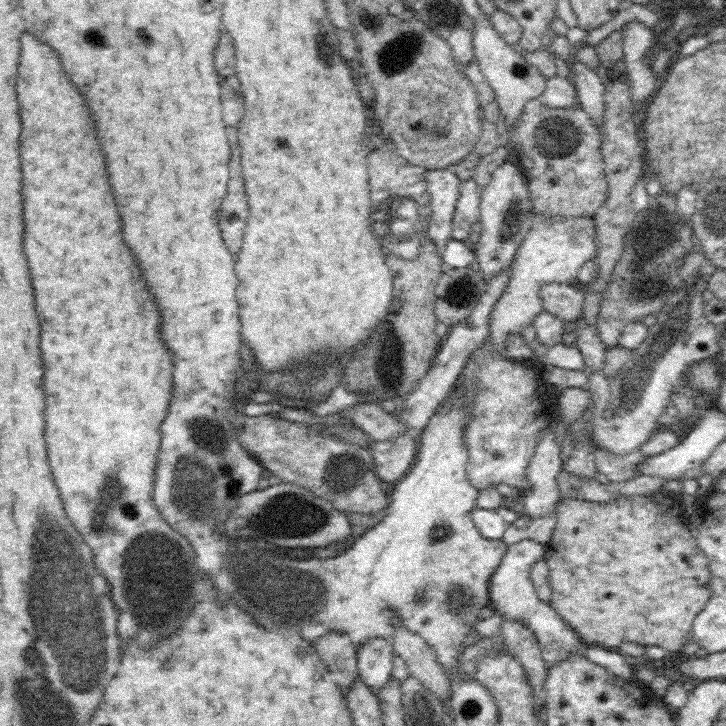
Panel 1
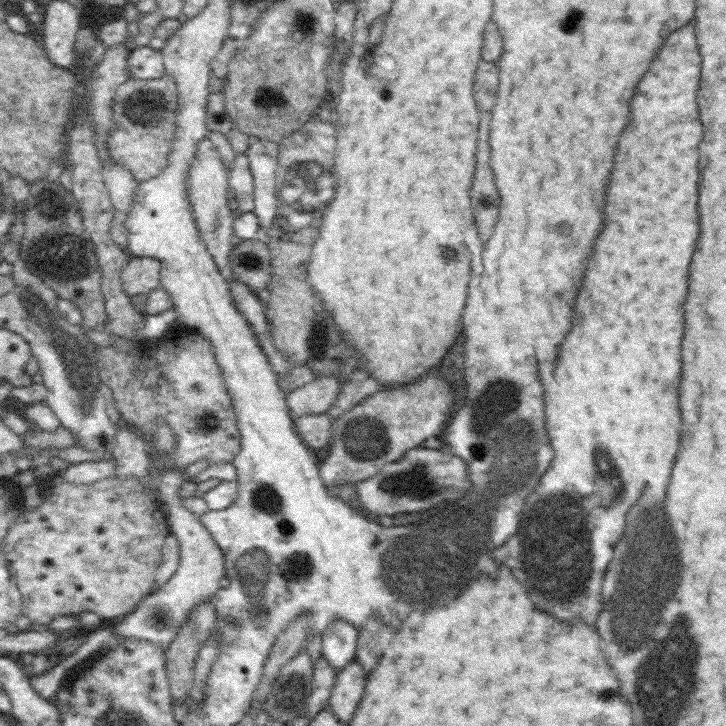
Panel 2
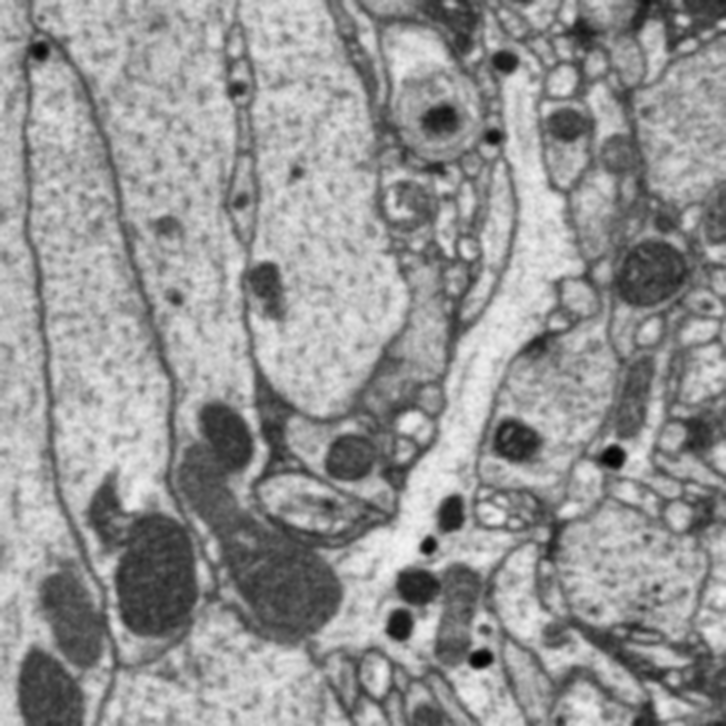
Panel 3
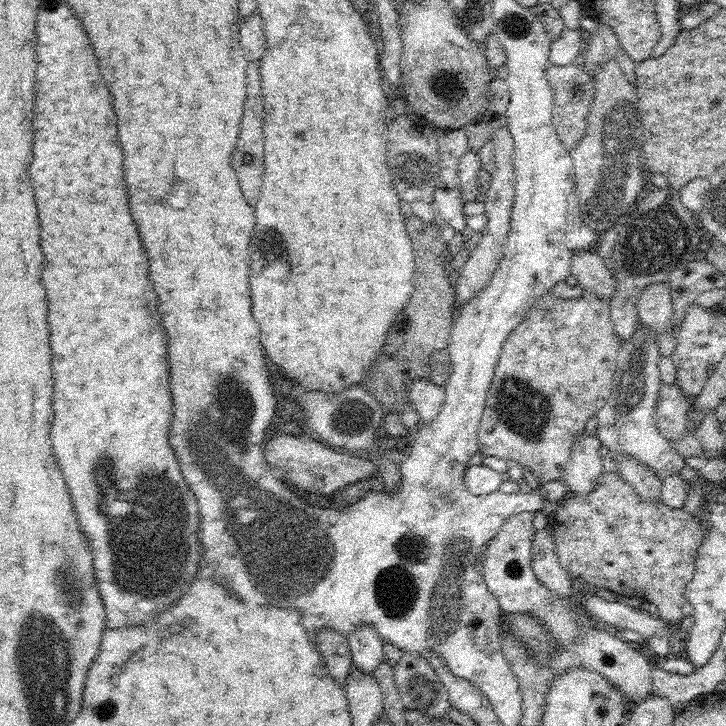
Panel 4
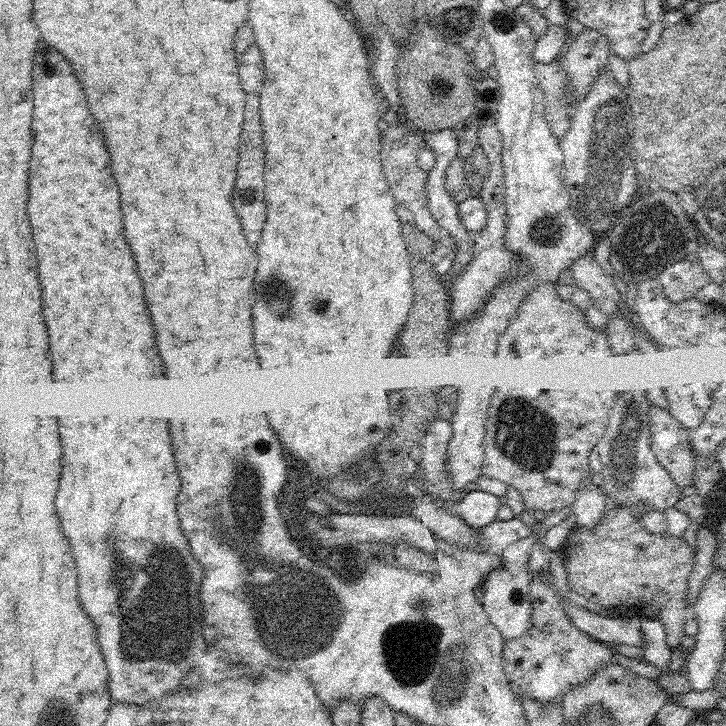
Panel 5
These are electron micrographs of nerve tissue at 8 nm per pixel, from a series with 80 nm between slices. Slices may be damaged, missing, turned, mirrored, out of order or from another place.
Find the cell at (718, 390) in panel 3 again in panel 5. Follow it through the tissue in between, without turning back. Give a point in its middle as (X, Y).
(691, 334)

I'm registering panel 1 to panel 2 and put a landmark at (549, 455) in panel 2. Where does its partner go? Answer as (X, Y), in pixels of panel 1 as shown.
(160, 493)

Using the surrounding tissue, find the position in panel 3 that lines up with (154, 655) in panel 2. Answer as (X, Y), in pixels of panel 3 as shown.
(561, 673)

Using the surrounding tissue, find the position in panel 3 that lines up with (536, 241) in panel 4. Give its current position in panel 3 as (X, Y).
(531, 275)

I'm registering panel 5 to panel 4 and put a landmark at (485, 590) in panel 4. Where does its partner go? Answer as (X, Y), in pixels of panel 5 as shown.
(490, 622)

